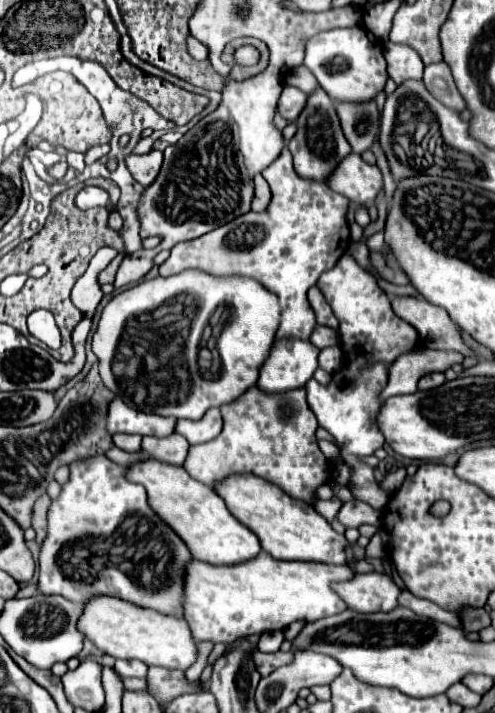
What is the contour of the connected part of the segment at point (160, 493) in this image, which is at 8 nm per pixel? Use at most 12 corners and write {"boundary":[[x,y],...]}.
{"boundary":[[152,458],[128,480],[196,560],[234,566],[258,536],[212,488]]}

